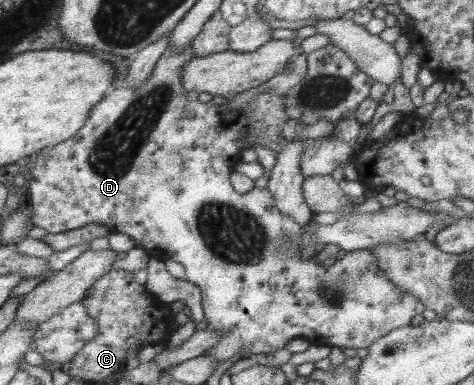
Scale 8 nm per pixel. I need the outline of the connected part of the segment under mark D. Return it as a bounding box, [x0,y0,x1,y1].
[24,48,425,364]

